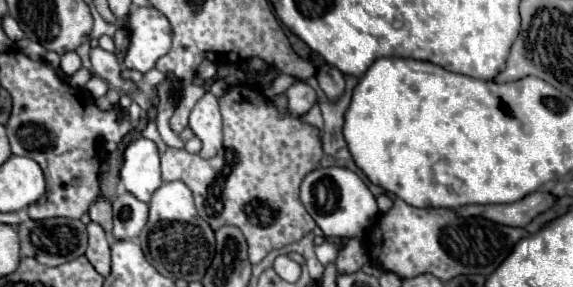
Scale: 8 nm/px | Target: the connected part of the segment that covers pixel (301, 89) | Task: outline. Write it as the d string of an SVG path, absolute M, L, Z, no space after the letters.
M294 81L286 91L286 99L288 99L288 107L286 107L288 115L302 117L316 103L316 93L306 81Z

